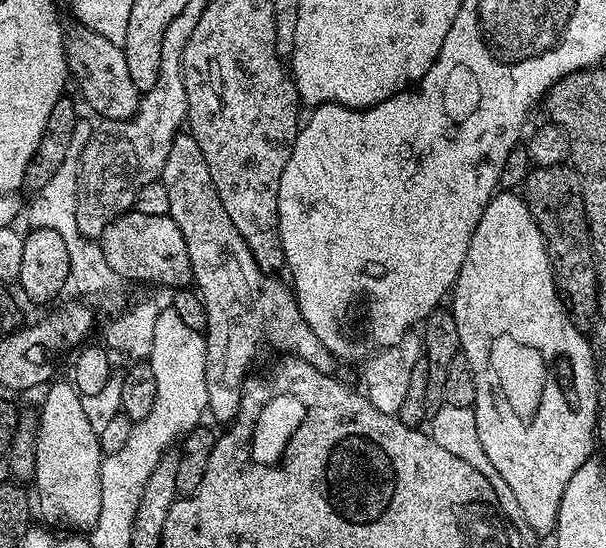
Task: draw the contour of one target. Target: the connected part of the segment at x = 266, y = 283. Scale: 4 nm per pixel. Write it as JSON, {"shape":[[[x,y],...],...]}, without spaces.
{"shape":[[[183,131],[175,137],[160,180],[168,190],[168,216],[180,227],[184,243],[188,243],[188,259],[194,272],[192,281],[206,308],[204,336],[209,416],[221,423],[234,420],[240,407],[242,387],[253,370],[250,368],[258,352],[265,345],[279,349],[277,352],[282,355],[303,357],[321,373],[330,373],[336,359],[322,346],[320,339],[316,339],[312,327],[308,327],[293,288],[259,267],[252,251],[248,251],[248,243],[244,243],[240,231],[236,231],[232,219],[228,219],[224,203],[220,203],[200,143],[196,143],[189,132]]]}

